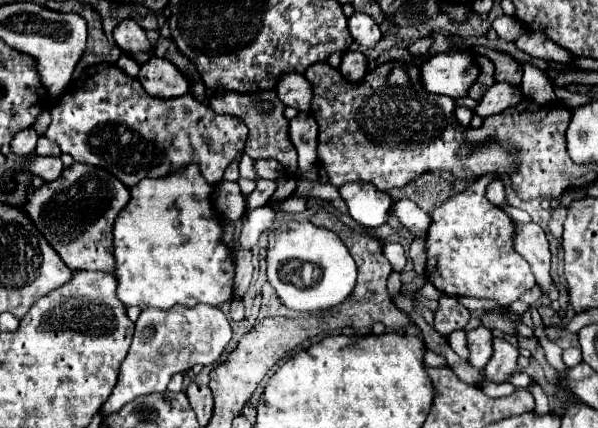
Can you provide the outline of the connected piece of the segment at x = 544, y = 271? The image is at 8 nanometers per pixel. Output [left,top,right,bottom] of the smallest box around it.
[513,223,559,299]

